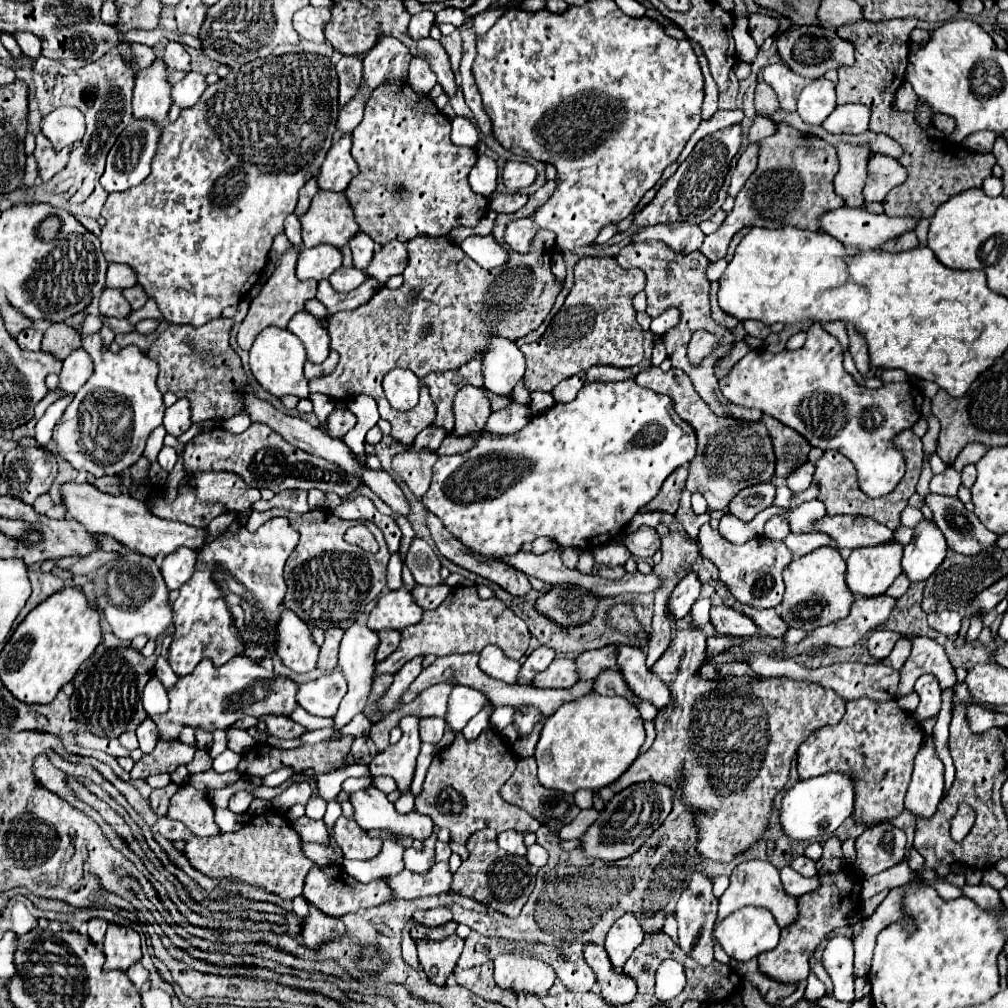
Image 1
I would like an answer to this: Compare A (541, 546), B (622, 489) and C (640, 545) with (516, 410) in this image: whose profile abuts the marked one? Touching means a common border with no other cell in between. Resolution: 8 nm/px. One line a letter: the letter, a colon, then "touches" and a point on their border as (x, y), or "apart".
A: apart
B: touches (510, 433)
C: apart

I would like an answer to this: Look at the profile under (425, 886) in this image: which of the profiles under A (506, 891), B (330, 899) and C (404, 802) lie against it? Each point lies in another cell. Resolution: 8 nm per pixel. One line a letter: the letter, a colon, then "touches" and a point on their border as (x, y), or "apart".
A: touches (450, 883)
B: touches (388, 887)
C: apart

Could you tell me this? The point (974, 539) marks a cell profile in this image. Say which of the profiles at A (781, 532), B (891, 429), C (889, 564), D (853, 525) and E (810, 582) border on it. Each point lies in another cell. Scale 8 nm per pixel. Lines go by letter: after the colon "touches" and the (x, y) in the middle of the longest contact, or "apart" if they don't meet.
A: apart
B: apart
C: apart
D: apart
E: apart

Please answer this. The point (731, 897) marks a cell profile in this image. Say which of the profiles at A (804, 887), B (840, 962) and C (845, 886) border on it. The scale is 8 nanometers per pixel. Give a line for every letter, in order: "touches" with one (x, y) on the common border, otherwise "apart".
A: touches (784, 887)
B: apart
C: touches (797, 916)

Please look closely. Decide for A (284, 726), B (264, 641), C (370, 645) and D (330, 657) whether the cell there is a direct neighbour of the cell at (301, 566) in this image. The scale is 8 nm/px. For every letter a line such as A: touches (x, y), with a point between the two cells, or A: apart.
A: apart
B: touches (292, 551)
C: touches (351, 624)
D: touches (334, 627)

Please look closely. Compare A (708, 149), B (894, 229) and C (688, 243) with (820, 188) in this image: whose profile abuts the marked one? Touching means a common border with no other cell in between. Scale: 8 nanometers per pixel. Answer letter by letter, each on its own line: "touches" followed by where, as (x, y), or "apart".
A: apart
B: touches (825, 214)
C: touches (701, 243)

